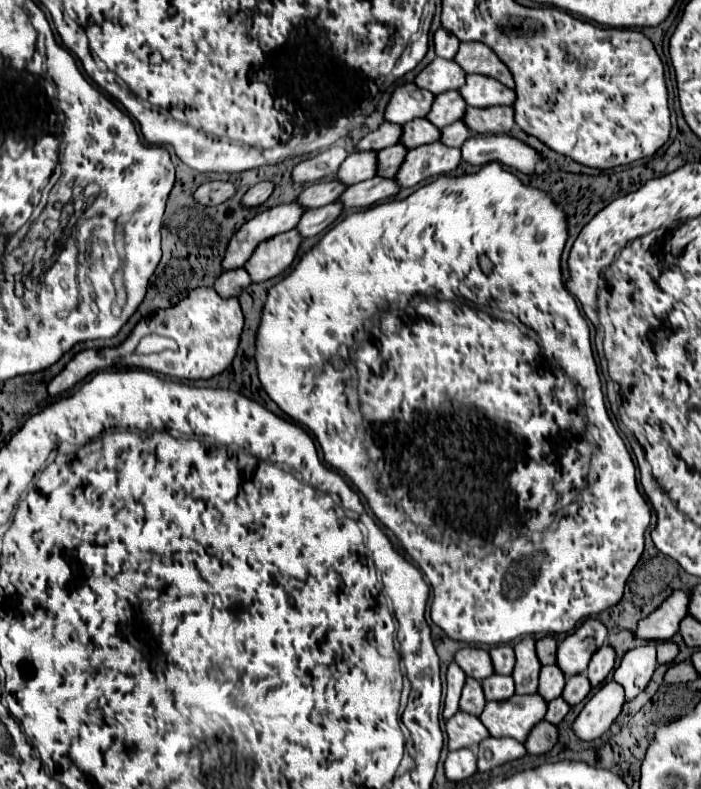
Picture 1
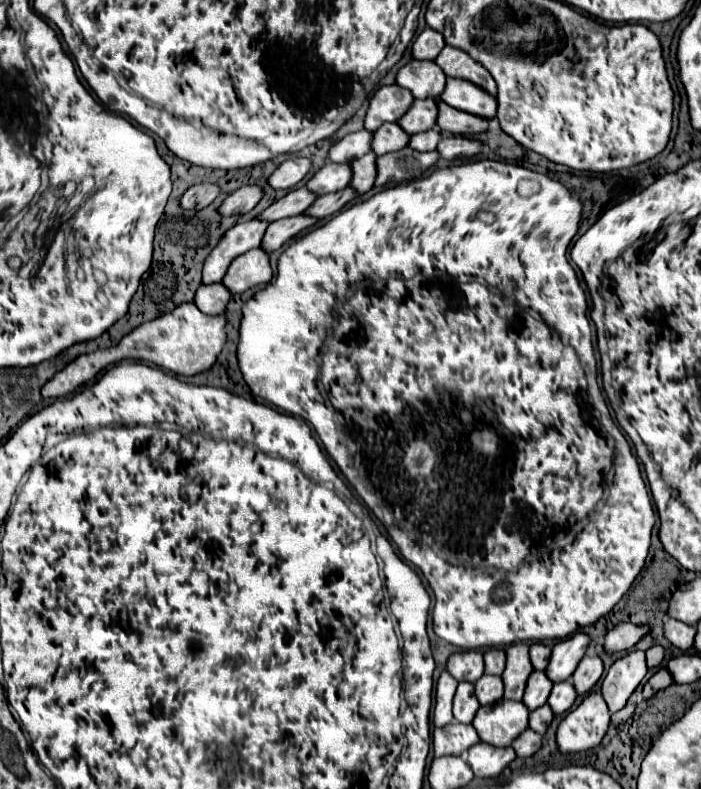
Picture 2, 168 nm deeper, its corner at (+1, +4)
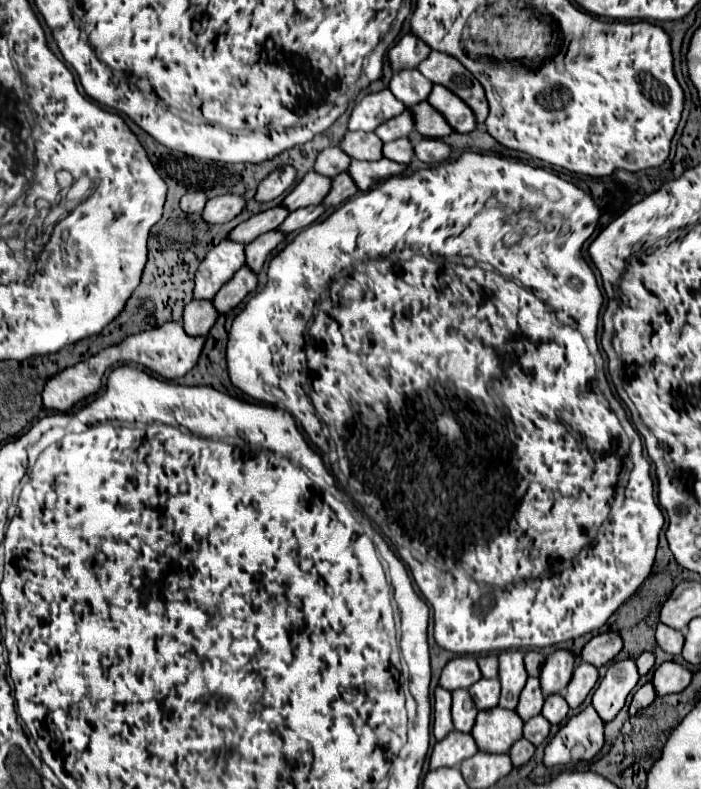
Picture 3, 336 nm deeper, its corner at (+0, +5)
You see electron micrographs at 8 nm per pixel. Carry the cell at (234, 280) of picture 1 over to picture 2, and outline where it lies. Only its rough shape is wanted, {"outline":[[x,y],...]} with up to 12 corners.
{"outline":[[224,283],[200,285],[194,303],[202,313],[218,315],[232,293]]}

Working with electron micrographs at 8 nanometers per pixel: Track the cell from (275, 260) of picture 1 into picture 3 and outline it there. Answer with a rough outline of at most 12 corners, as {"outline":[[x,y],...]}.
{"outline":[[247,266],[217,292],[213,306],[227,314],[257,288]]}

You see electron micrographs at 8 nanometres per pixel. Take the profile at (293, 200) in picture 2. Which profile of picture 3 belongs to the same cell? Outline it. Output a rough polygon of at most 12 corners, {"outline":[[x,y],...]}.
{"outline":[[283,206],[269,208],[235,226],[227,238],[249,244],[275,230],[285,218]]}

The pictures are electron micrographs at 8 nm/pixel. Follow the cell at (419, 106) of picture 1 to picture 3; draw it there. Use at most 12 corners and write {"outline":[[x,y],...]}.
{"outline":[[391,90],[367,94],[347,130],[373,132],[405,110]]}

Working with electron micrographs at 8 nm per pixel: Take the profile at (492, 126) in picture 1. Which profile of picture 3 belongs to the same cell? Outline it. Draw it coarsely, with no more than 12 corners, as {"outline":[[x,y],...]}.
{"outline":[[429,102],[409,108],[415,130],[425,138],[453,132]]}

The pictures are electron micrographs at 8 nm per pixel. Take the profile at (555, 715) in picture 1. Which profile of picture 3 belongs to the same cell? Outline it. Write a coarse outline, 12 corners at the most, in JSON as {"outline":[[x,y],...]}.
{"outline":[[541,716],[523,726],[523,736],[539,746],[549,736],[549,722]]}

